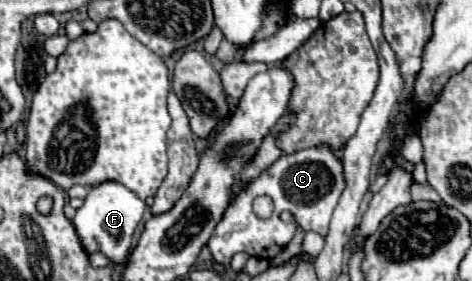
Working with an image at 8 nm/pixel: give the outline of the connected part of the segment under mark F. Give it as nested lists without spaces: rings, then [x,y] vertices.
[[[107,180],[107,182],[91,186],[91,190],[89,190],[89,194],[85,198],[85,204],[77,210],[77,214],[73,218],[75,230],[77,230],[85,250],[89,254],[99,250],[109,260],[125,264],[125,258],[127,258],[131,242],[133,242],[133,232],[135,232],[137,224],[143,218],[145,206],[147,204],[135,192],[125,188],[121,182]]]

